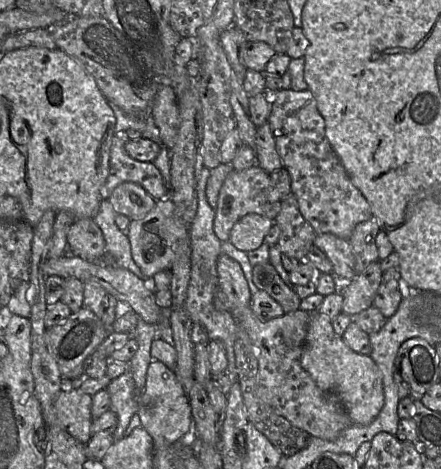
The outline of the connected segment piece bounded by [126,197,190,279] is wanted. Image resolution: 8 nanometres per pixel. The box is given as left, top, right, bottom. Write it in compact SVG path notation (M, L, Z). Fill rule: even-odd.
M166 197L157 200L154 208L143 218L131 220L126 236L131 246L134 262L146 279L151 279L162 270L171 270L175 259L175 245L178 241L189 239L189 227L175 216L175 205Z

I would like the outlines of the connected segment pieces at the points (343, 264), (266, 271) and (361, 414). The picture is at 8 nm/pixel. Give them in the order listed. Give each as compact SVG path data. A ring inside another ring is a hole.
M321 233L316 234L314 245L323 251L332 263L332 275L349 281L356 276L355 258L348 240L330 233Z
M270 261L253 266L252 277L255 286L279 303L284 314L300 309L301 299L294 288L284 283Z
M318 311L310 312L301 366L321 390L337 396L353 425L369 425L384 404L382 374L369 355L359 354L346 345L335 333L331 322L328 316Z

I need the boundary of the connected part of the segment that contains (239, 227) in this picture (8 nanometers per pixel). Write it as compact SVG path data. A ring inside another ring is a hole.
M249 213L235 223L228 241L244 252L256 250L264 243L273 224L272 219L256 213Z

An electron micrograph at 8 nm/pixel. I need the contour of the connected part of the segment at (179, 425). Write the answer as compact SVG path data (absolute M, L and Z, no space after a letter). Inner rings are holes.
M152 361L146 374L146 383L138 395L138 412L142 427L151 435L155 447L174 444L190 436L193 429L191 408L175 371L159 361Z

